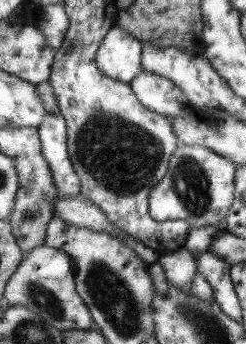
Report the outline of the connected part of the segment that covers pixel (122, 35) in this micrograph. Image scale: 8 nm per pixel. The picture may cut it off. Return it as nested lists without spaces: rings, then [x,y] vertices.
[[[112,27],[95,55],[98,69],[110,79],[130,83],[142,70],[142,42],[124,28]]]

